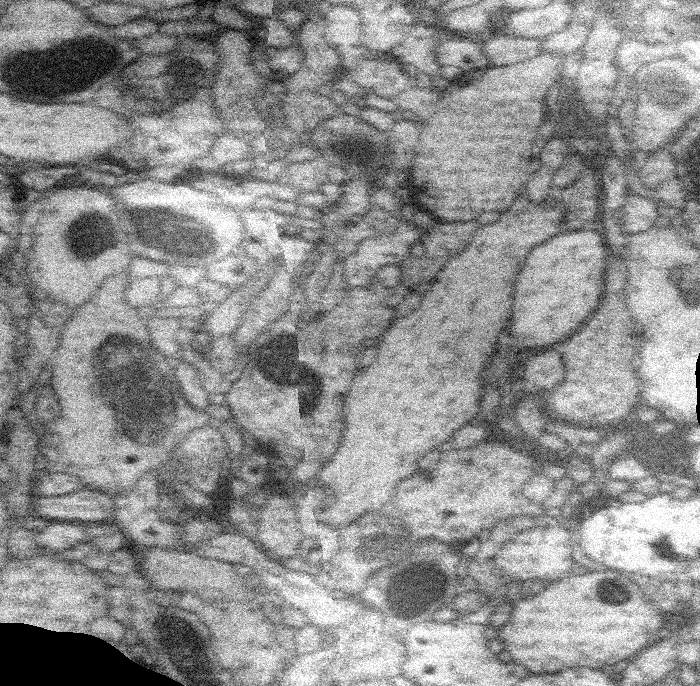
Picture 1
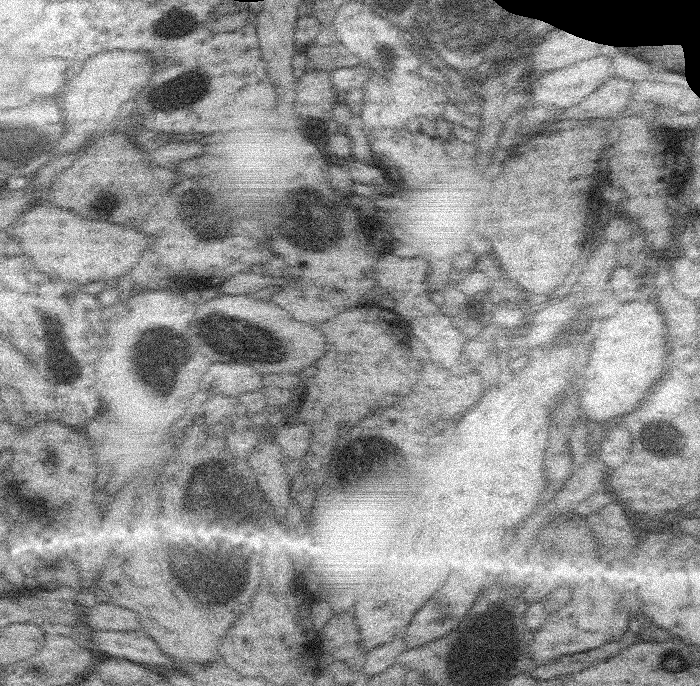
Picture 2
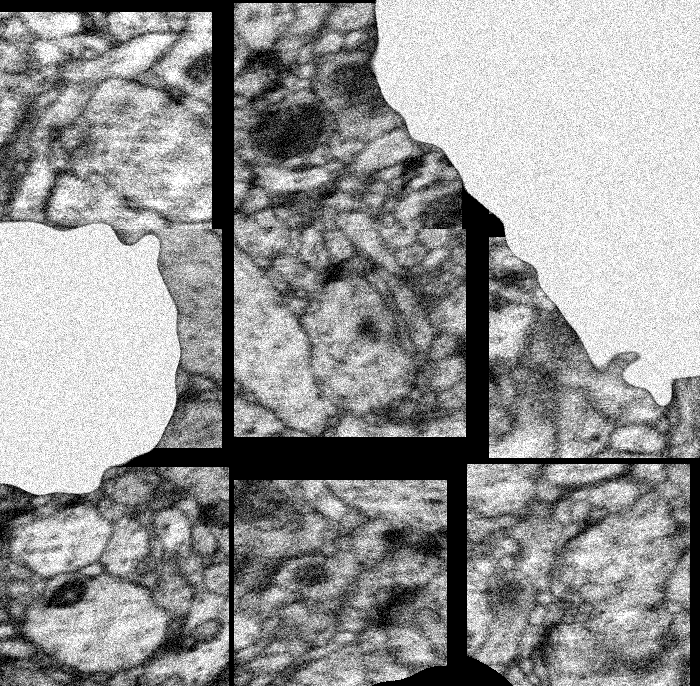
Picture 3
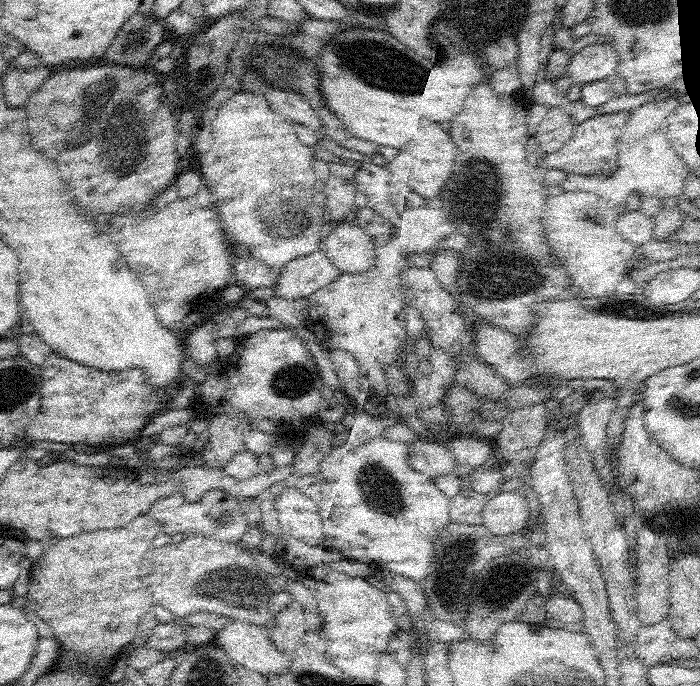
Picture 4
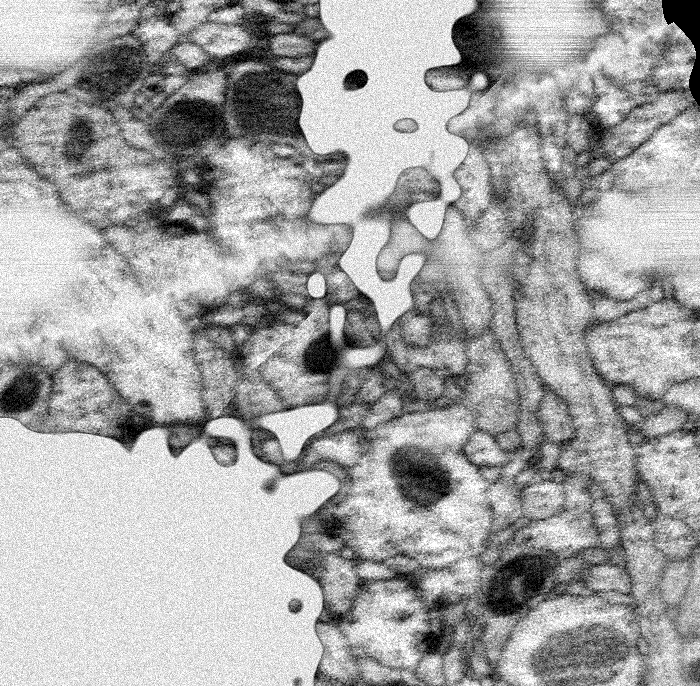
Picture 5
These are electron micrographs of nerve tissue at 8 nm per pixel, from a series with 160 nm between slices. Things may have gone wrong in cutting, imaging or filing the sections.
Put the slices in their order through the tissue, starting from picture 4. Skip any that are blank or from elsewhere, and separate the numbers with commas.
4, 5, 3, 1, 2

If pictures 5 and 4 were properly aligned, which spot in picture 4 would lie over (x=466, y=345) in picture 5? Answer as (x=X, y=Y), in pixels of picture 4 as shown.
(x=424, y=342)

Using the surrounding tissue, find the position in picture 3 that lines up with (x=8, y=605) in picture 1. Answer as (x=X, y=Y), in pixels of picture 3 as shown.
(x=671, y=564)

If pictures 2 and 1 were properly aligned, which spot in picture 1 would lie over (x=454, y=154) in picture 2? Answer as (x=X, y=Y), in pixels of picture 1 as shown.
(x=405, y=75)

